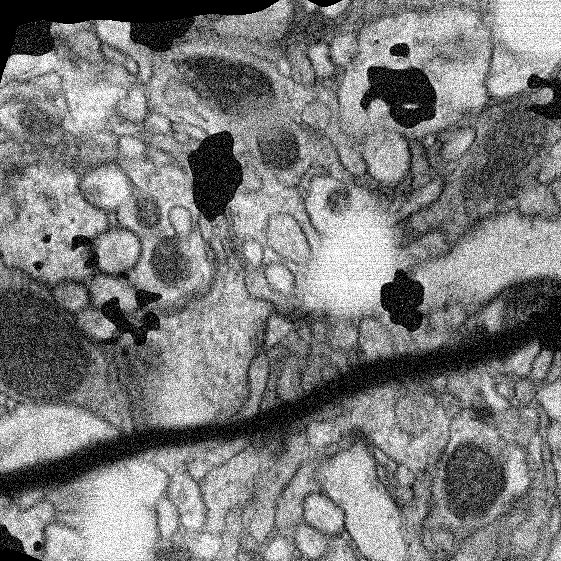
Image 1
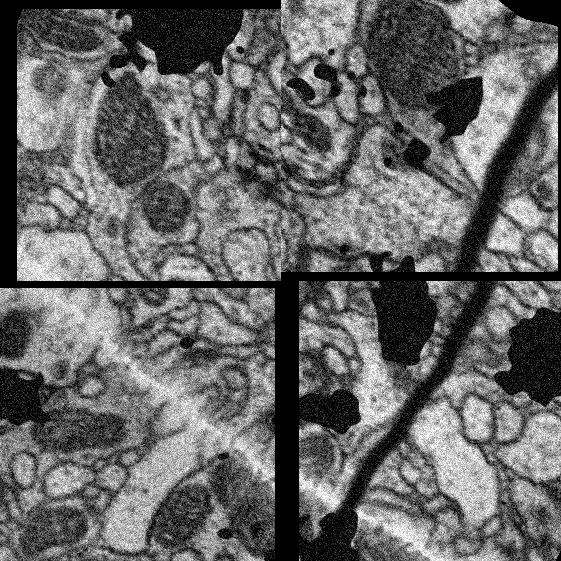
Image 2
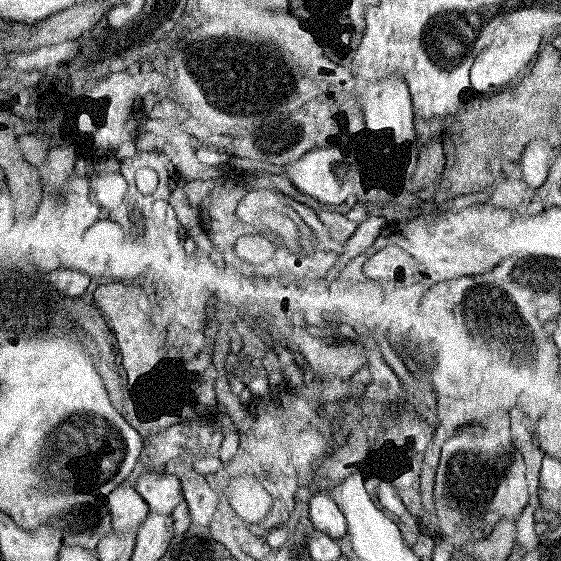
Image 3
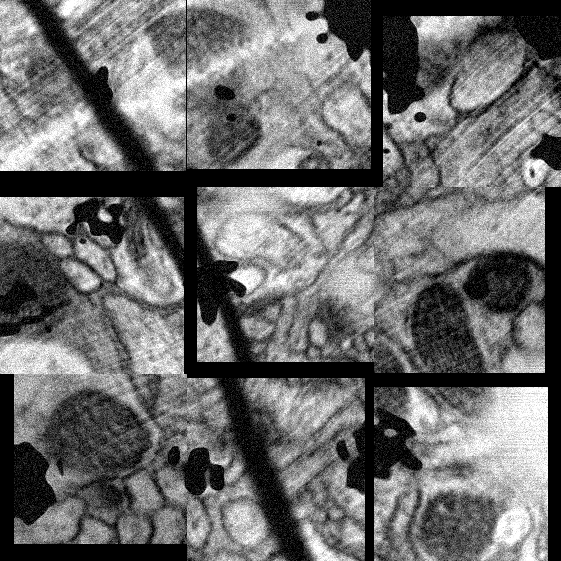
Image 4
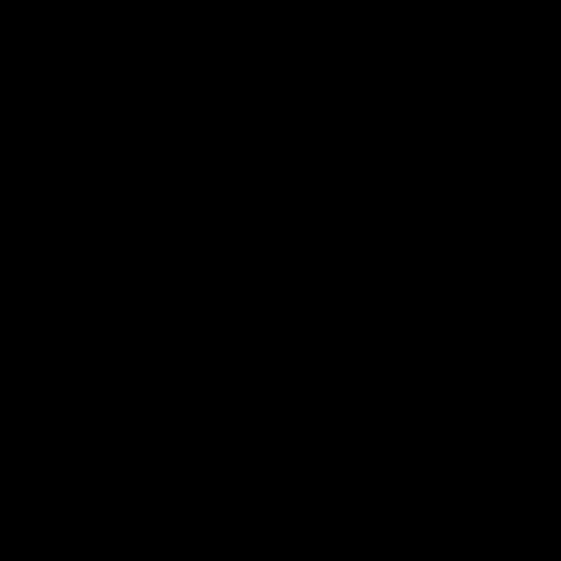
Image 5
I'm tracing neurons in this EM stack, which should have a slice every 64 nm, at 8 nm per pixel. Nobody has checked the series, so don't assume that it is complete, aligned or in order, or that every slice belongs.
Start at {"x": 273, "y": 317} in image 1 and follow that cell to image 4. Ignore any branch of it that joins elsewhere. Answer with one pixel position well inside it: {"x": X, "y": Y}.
{"x": 252, "y": 327}

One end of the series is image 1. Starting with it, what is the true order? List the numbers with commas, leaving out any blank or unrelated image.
1, 2, 4, 3

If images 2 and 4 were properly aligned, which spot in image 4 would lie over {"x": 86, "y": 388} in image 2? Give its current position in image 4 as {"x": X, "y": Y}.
{"x": 449, "y": 147}

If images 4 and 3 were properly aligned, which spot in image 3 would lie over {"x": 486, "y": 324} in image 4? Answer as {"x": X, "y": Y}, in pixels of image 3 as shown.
{"x": 535, "y": 306}

